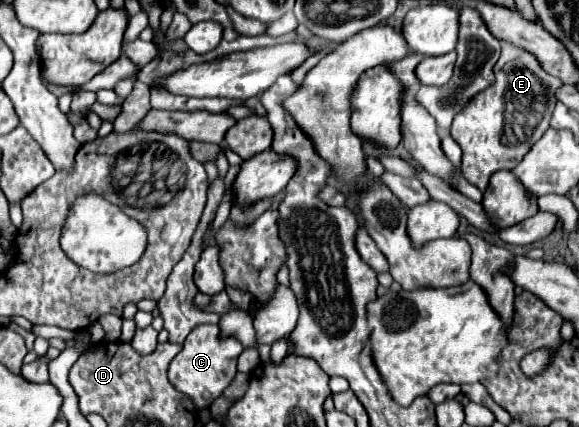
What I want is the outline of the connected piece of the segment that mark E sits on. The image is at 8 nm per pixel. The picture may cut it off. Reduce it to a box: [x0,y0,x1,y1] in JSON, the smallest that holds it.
[451,42,563,192]

